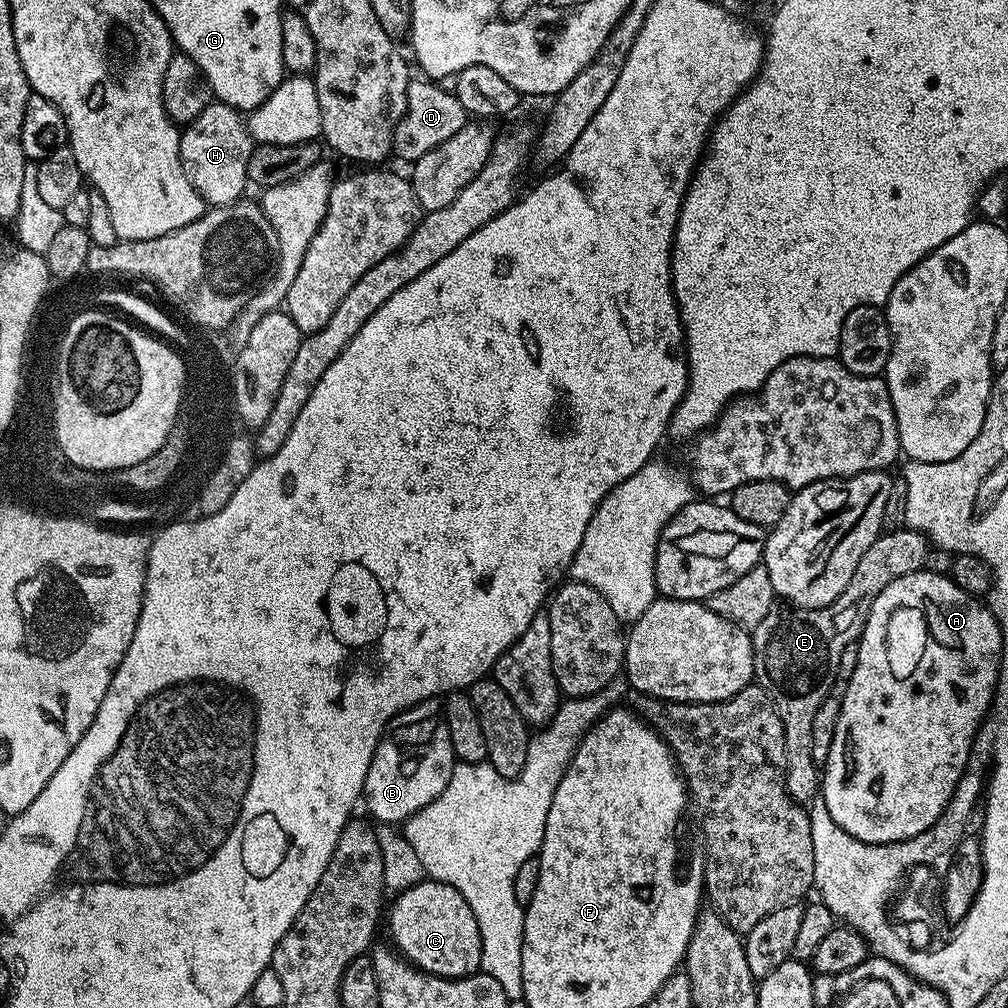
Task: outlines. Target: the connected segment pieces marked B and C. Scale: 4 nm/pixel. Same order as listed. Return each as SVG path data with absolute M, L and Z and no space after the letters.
M439 699L421 700L412 708L405 708L397 712L388 723L388 727L384 729L374 758L370 762L370 770L364 779L362 800L363 803L368 803L369 814L367 815L381 825L403 825L415 812L420 812L426 806L430 806L430 802L434 802L434 798L438 798L442 790L446 790L451 772L456 768L457 763L454 750L450 746L450 730L446 730L442 704Z
M425 878L420 884L401 891L395 898L388 924L396 939L395 947L405 960L435 976L459 978L480 972L483 944L478 922L458 890L441 881Z

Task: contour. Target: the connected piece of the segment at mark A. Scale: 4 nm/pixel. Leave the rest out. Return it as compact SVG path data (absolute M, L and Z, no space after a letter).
M921 570L914 574L906 574L902 578L894 578L878 598L874 598L874 606L870 606L868 621L864 633L860 635L858 650L858 666L854 666L854 674L846 686L846 694L842 698L842 710L838 714L838 722L834 730L834 742L830 746L827 764L822 768L822 795L826 798L826 810L830 810L830 818L846 830L854 838L867 844L889 844L902 842L922 834L946 810L954 790L960 780L965 779L968 759L972 756L972 739L977 739L982 728L982 721L987 717L996 695L996 679L1000 673L1000 655L1002 654L1002 634L992 611L977 597L963 592L953 582L951 575Z

